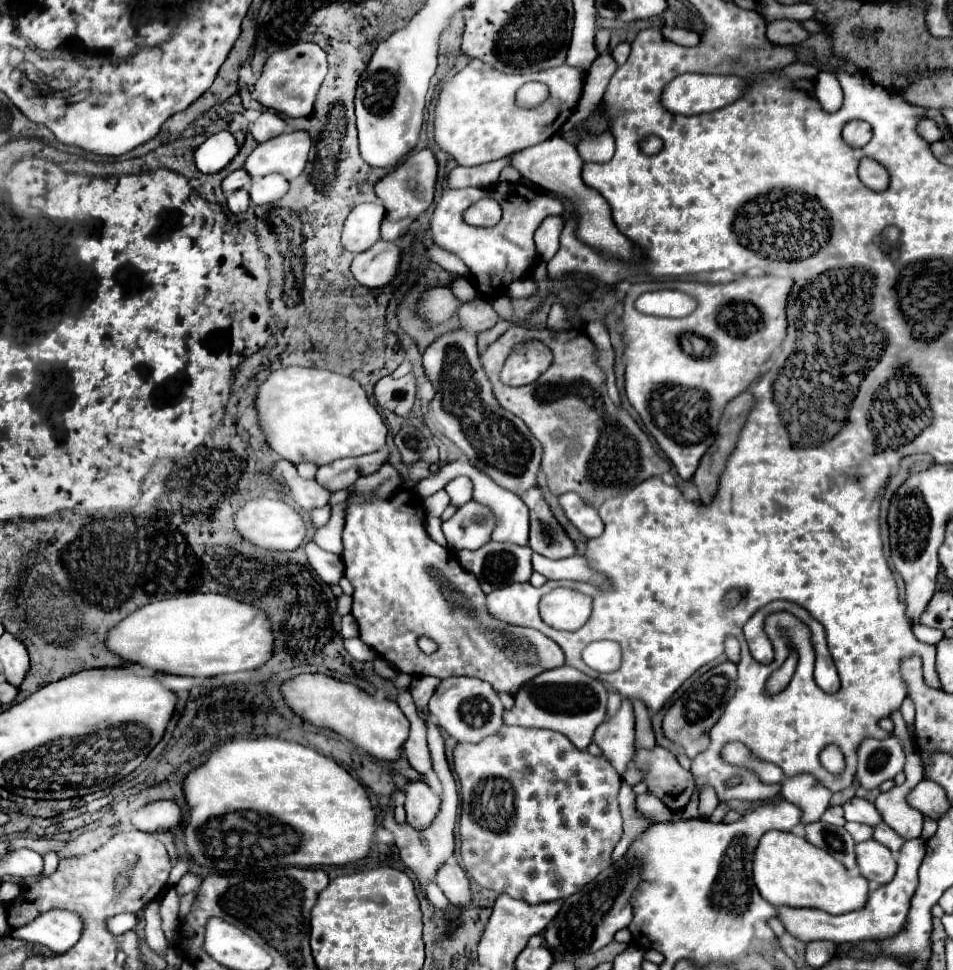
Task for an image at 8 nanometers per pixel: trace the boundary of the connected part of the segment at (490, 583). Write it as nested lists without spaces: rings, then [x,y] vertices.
[[[490,541],[478,551],[464,549],[456,557],[466,571],[476,575],[484,593],[516,581],[528,581],[532,575],[532,549],[522,545]]]

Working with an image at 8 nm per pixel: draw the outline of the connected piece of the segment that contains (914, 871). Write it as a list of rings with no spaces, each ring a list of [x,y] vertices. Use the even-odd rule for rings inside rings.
[[[922,837],[908,839],[902,849],[898,851],[898,871],[894,879],[874,893],[870,893],[868,903],[860,911],[844,913],[844,915],[828,915],[820,909],[796,909],[796,907],[776,907],[776,917],[782,921],[786,931],[796,939],[810,943],[810,941],[832,941],[832,943],[846,943],[846,941],[864,941],[864,939],[884,939],[892,937],[900,931],[906,921],[906,913],[910,907],[910,899],[918,887],[918,867],[926,855],[926,841]]]

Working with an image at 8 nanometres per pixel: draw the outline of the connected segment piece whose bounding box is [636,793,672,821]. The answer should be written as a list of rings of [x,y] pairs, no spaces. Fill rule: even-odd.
[[[644,793],[644,795],[638,795],[636,799],[638,799],[636,803],[638,803],[640,811],[644,811],[646,815],[660,815],[660,821],[672,821],[672,819],[668,819],[670,813],[666,813],[668,811],[666,805],[658,797],[654,797],[650,793]]]

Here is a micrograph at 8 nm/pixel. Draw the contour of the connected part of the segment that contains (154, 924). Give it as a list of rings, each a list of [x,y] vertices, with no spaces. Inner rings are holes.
[[[158,901],[148,903],[148,907],[144,907],[144,919],[146,919],[146,941],[152,949],[156,949],[158,953],[164,953],[168,943],[164,939],[164,933],[160,929],[160,915],[158,915]]]

